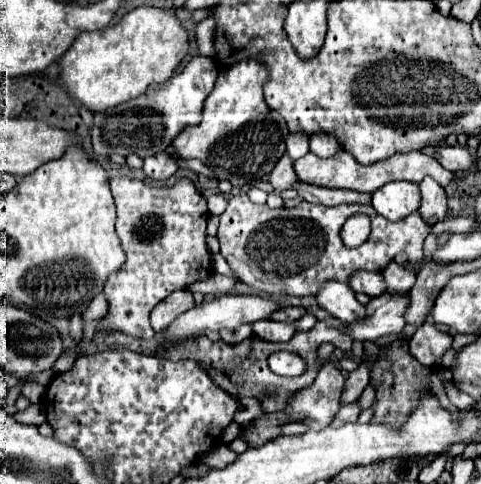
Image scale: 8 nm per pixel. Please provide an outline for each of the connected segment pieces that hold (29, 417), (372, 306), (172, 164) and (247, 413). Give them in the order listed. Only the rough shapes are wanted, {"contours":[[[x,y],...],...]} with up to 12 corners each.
{"contours":[[[29,405],[15,419],[25,425],[41,425],[41,405]],[[409,293],[369,301],[367,317],[349,325],[359,341],[375,341],[405,327]],[[169,153],[147,157],[143,171],[155,181],[169,179],[179,169]],[[241,399],[235,423],[247,425],[263,415],[259,399]]]}

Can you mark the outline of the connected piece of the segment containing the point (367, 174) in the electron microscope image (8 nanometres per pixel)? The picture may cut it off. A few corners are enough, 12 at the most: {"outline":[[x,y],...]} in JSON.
{"outline":[[351,153],[295,161],[299,181],[375,193],[389,181],[447,187],[455,175],[425,153],[361,165]]}

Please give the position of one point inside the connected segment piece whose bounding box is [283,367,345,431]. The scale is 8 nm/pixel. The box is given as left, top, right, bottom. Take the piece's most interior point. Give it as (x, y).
(319, 403)

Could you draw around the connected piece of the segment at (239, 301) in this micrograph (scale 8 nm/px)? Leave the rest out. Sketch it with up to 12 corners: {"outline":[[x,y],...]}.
{"outline":[[221,295],[191,307],[167,341],[237,329],[283,309],[271,297]]}

